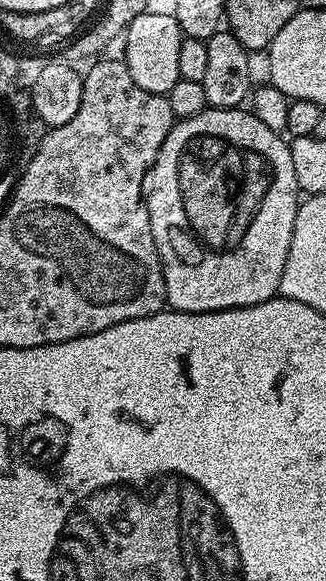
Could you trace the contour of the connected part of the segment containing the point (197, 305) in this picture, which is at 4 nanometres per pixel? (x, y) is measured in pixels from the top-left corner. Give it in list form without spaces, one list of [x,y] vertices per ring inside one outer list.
[[[208,107],[193,117],[178,120],[157,153],[155,163],[149,168],[145,206],[151,219],[151,235],[161,256],[161,270],[165,272],[165,295],[174,310],[183,313],[213,313],[216,309],[238,309],[244,305],[258,305],[278,296],[283,279],[283,263],[291,251],[291,235],[299,204],[299,190],[295,179],[295,163],[291,163],[289,141],[280,132],[261,123],[245,107],[215,109]]]

